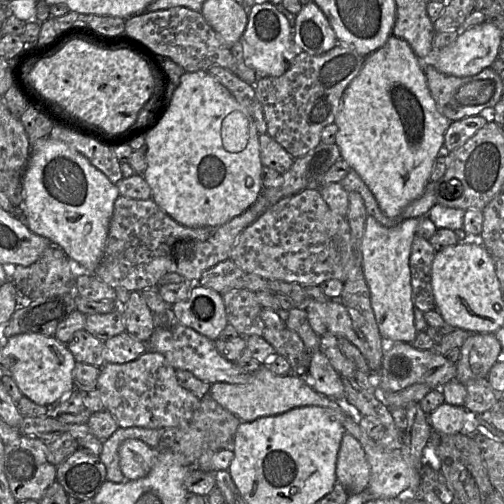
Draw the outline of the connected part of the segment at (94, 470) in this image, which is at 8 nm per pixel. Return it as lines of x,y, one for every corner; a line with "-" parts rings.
80,449
56,467
56,482
79,501
95,496
105,481
106,469
99,456

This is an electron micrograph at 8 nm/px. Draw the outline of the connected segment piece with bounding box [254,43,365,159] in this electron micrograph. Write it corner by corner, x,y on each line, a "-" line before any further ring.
338,43
321,55
299,52
281,76
259,77
254,89
264,111
266,133
294,159
313,150
321,142
322,129
334,122
342,97
364,61
353,48

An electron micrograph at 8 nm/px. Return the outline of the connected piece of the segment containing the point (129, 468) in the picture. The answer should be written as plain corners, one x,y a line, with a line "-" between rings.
137,439
125,440
119,448
120,469
126,481
149,474
156,458
156,449

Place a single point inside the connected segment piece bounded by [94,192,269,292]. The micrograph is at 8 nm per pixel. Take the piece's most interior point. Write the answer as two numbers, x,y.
144,243

